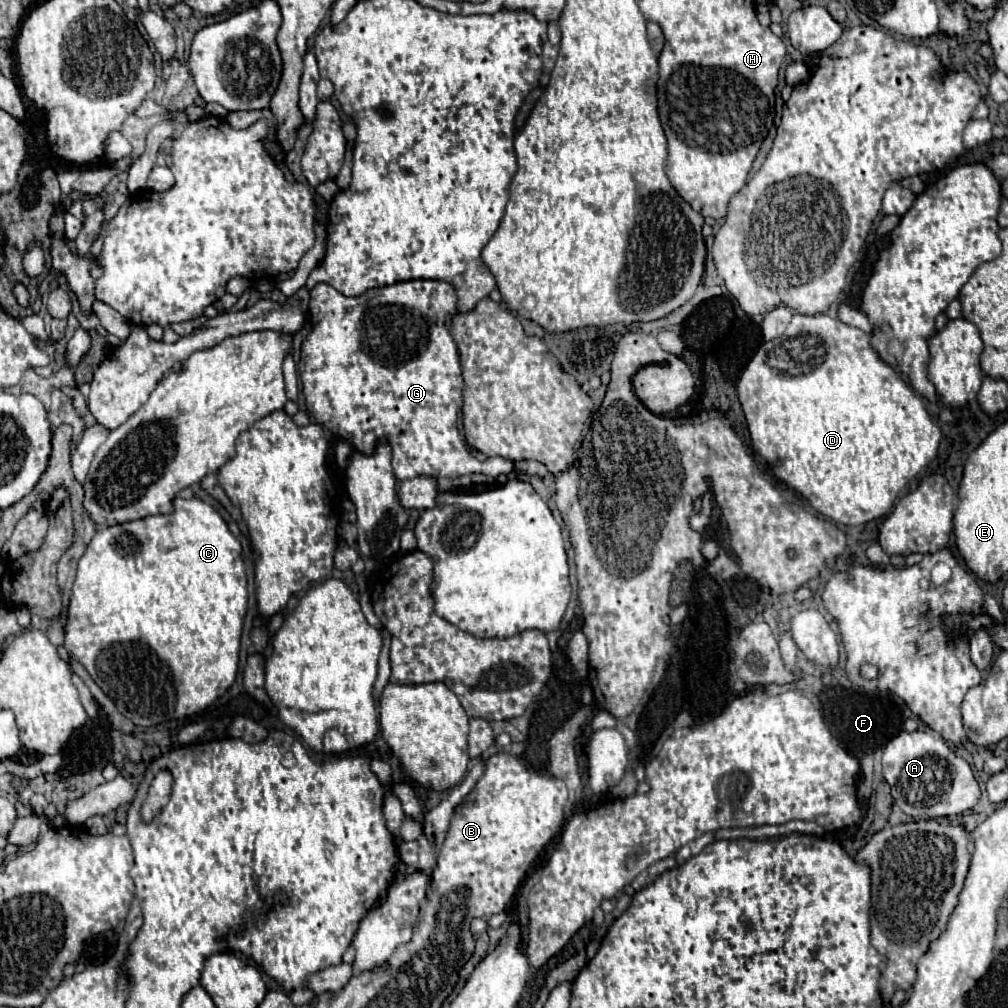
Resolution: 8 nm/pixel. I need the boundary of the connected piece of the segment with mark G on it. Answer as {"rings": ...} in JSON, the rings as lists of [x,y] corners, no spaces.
{"rings":[[[412,279],[370,289],[360,297],[344,297],[334,287],[318,283],[310,295],[312,333],[302,343],[298,371],[306,405],[320,425],[348,439],[360,453],[372,453],[376,439],[386,437],[392,445],[392,467],[398,481],[414,479],[416,475],[442,479],[484,473],[498,477],[514,471],[514,463],[504,457],[490,457],[486,463],[480,463],[456,429],[464,383],[458,349],[450,335],[450,319],[456,313],[456,291],[450,283]]]}

